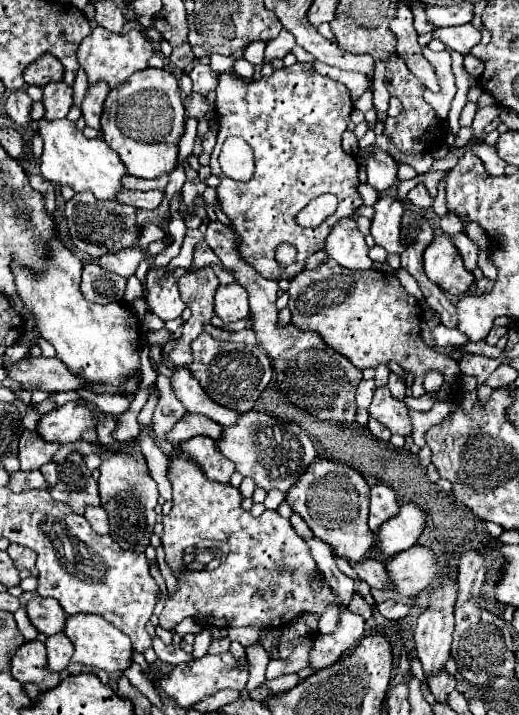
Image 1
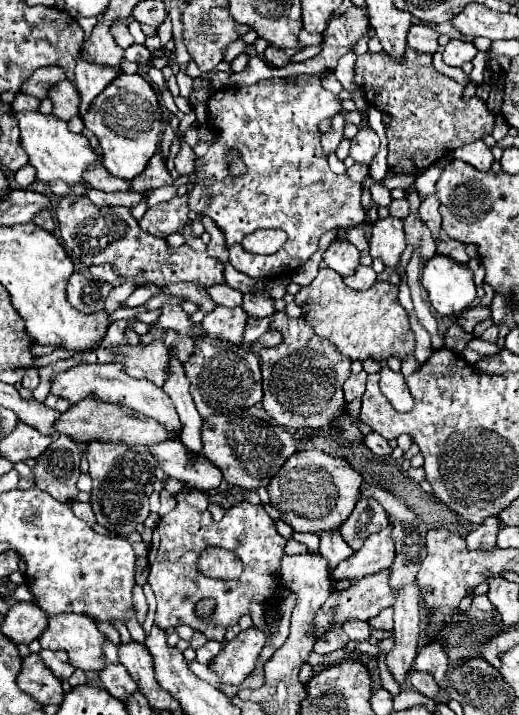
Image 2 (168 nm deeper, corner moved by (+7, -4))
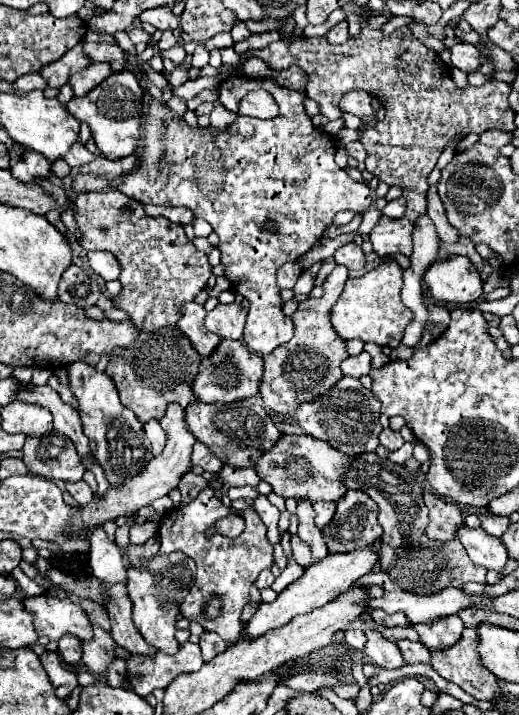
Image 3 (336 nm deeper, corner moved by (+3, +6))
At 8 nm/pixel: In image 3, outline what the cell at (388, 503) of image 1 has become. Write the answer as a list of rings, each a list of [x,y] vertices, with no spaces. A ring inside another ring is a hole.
[[[352,489],[346,491],[344,497],[340,497],[338,501],[332,521],[322,529],[322,537],[324,537],[324,543],[328,545],[328,553],[348,553],[354,549],[366,549],[374,541],[378,541],[382,527],[378,525],[376,515],[378,515],[376,503],[366,493],[352,491]]]

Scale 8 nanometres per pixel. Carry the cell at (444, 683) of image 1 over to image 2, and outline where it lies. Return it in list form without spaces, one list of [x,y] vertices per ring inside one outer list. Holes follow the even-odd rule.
[[[440,641],[428,643],[420,649],[420,653],[414,659],[414,669],[432,675],[438,685],[444,685],[448,673],[448,655],[442,651]]]

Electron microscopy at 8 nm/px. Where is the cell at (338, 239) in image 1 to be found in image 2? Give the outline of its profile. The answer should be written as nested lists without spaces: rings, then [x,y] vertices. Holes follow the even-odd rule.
[[[340,235],[330,243],[330,247],[324,253],[324,263],[338,271],[342,277],[346,275],[354,275],[356,267],[360,265],[360,251],[348,243],[346,239],[342,239]]]

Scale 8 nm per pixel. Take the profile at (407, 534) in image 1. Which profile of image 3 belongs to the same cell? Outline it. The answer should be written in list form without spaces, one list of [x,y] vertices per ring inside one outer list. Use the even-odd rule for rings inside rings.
[[[368,547],[366,551],[350,551],[350,553],[336,553],[336,555],[328,555],[324,557],[322,561],[314,563],[312,567],[308,567],[304,571],[304,575],[300,579],[296,579],[292,585],[288,585],[274,603],[262,603],[258,607],[258,611],[254,613],[254,617],[250,619],[248,627],[246,627],[246,639],[256,639],[260,635],[264,635],[266,631],[270,629],[276,629],[276,627],[282,627],[286,625],[290,619],[294,619],[296,615],[302,615],[302,613],[310,613],[318,607],[322,607],[324,603],[332,601],[334,597],[338,597],[340,593],[348,591],[354,581],[366,573],[372,571],[374,563],[378,561],[378,555]]]

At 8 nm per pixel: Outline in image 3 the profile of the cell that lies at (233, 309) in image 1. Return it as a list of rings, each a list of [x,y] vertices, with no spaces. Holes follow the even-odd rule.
[[[218,303],[204,319],[204,327],[222,339],[240,339],[244,333],[248,309],[238,303]]]

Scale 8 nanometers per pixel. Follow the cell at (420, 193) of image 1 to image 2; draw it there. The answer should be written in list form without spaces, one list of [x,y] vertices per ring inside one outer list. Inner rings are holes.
[[[394,199],[390,203],[390,215],[392,217],[400,217],[400,219],[406,219],[408,217],[408,211],[410,211],[410,205],[406,199]]]

